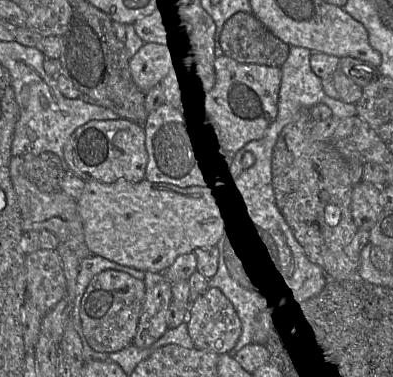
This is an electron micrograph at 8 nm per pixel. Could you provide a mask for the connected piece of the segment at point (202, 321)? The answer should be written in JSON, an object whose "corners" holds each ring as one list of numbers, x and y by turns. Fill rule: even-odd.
{"corners":[[209,287,202,296,191,303,186,324,196,349,218,355,229,353,242,334,242,324,233,304,219,289,213,287]]}

